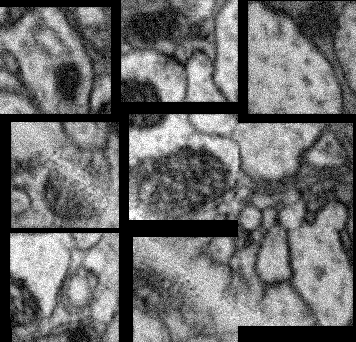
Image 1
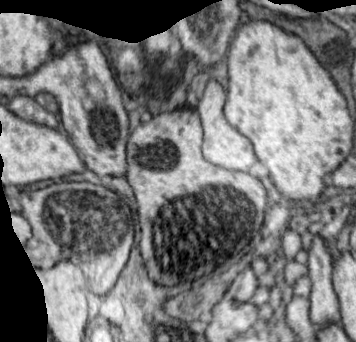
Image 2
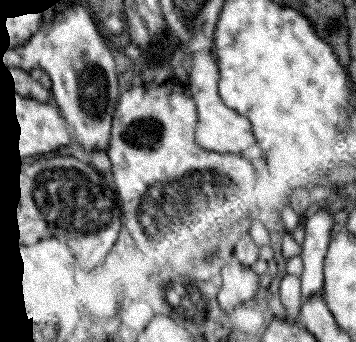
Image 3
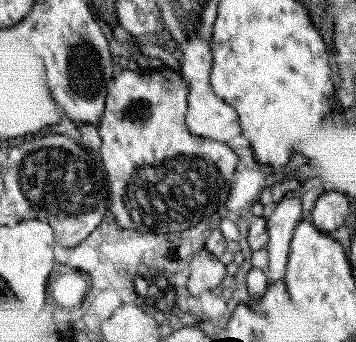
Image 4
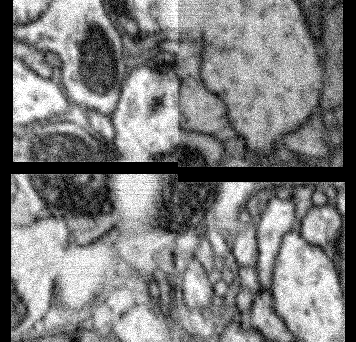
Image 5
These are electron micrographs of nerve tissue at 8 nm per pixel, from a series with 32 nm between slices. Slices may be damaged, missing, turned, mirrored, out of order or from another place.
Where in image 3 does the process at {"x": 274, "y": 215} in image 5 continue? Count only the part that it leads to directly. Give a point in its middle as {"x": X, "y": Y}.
{"x": 318, "y": 230}

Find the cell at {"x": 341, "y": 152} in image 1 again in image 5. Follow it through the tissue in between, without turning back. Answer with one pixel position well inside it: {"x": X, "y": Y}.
{"x": 308, "y": 141}

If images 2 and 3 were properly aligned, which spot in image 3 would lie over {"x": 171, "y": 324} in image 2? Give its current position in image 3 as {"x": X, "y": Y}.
{"x": 181, "y": 282}

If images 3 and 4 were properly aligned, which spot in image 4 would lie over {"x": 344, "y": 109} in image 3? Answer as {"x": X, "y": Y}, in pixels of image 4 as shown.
{"x": 328, "y": 102}

